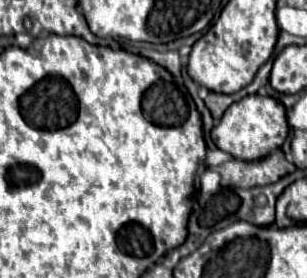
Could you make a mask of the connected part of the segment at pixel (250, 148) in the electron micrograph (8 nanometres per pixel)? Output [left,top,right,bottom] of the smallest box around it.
[211,95,289,161]

